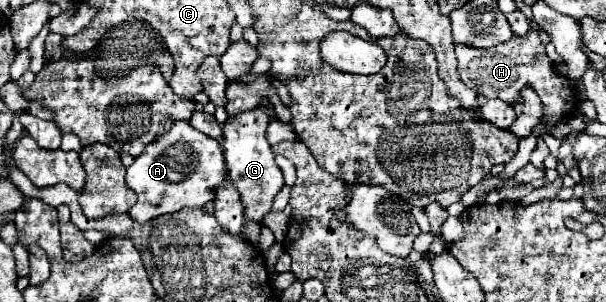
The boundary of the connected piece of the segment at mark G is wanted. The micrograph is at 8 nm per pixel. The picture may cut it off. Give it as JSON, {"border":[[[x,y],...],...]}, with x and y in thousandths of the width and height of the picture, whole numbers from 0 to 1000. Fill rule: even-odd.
{"border":[[[427,348],[414,368],[378,387],[368,414],[365,493],[368,493],[371,533],[375,533],[378,586],[381,586],[384,613],[391,619],[391,632],[398,646],[404,719],[411,719],[414,732],[424,732],[424,738],[431,738],[434,719],[447,699],[450,652],[470,613],[467,606],[467,573],[454,540],[454,513],[447,500],[447,480],[437,460],[437,434],[441,434],[441,414],[444,414],[447,387],[450,387],[447,361],[441,348]]]}

